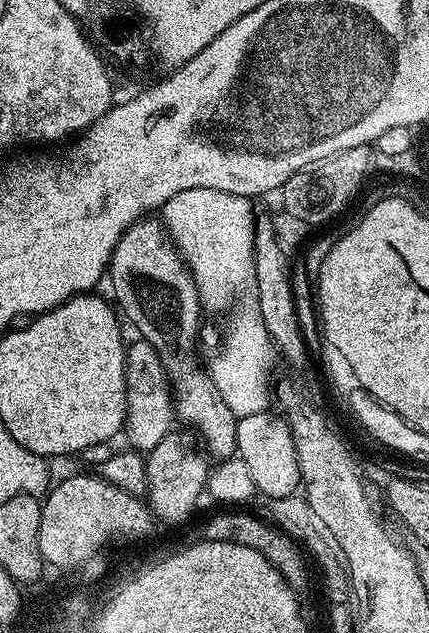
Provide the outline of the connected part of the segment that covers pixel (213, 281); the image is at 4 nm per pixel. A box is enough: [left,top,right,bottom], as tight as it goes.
[161,190,255,309]

